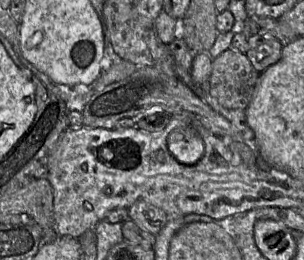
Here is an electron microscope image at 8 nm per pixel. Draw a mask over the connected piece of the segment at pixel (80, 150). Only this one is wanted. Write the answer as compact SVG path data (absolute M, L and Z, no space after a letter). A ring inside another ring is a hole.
M171 116L167 126L156 134L147 134L136 127L123 131L68 127L48 163L56 234L79 238L105 220L111 210L128 209L136 201L160 208L168 220L191 213L222 220L267 207L266 200L274 195L276 181L268 172L250 180L251 168L233 156L220 138L186 116ZM182 127L194 127L203 140L204 154L196 164L181 164L168 150L169 134Z

